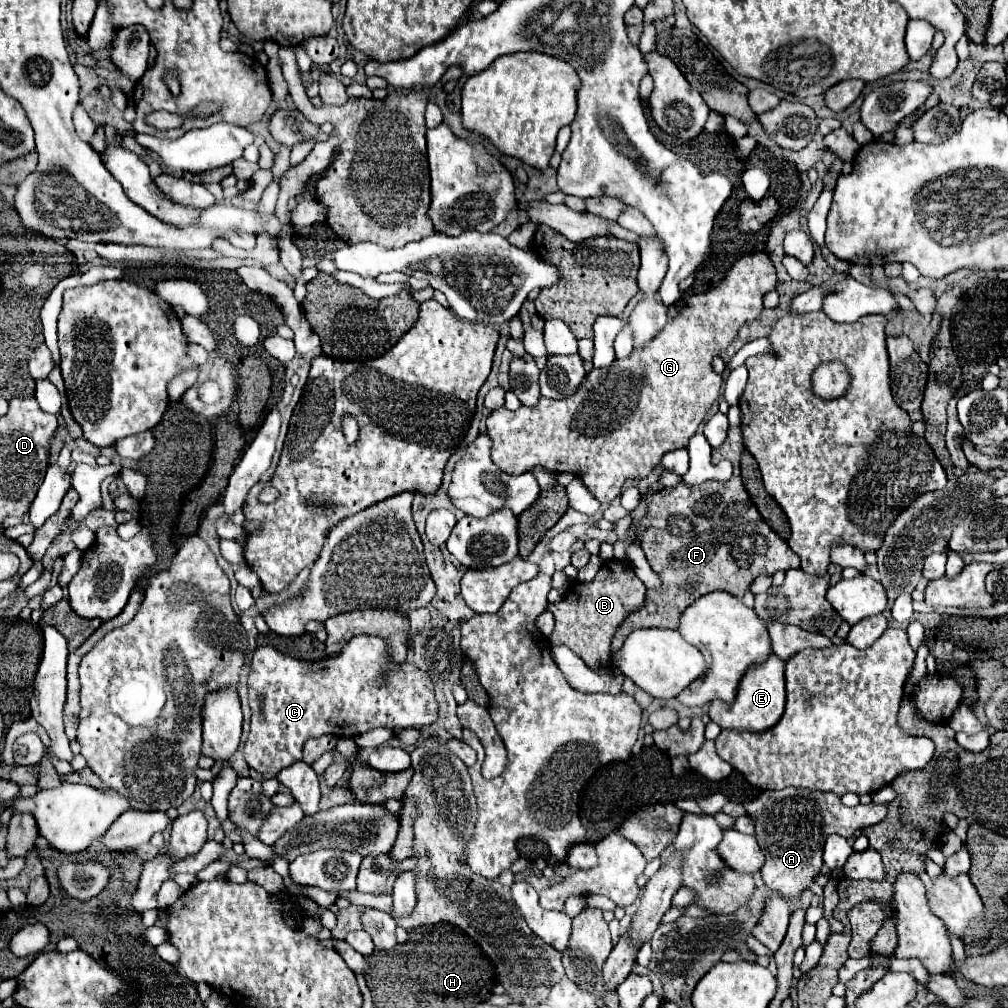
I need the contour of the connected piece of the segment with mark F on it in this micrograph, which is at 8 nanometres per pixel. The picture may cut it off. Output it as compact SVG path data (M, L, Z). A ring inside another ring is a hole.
M729 427L727 439L713 449L711 455L713 463L719 463L721 459L733 463L733 477L729 481L703 481L701 485L687 485L681 481L677 487L645 497L647 515L637 527L637 533L641 535L641 549L645 551L651 569L661 577L665 589L663 593L647 591L645 607L629 615L629 619L617 629L613 651L619 651L627 635L635 629L677 629L683 611L705 593L721 589L743 597L755 577L799 569L797 555L793 555L787 541L775 535L775 531L761 519L741 483L743 449L741 427Z

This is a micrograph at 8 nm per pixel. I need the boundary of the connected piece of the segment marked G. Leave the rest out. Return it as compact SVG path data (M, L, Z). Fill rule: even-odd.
M767 253L743 255L743 259L731 267L727 277L715 289L687 295L671 305L667 325L645 349L615 361L607 369L593 369L575 395L561 401L541 397L535 407L521 405L517 411L509 411L507 407L495 409L487 417L487 433L493 441L493 463L509 475L527 473L535 465L547 467L553 473L571 471L603 505L609 505L621 495L621 487L627 479L647 477L661 463L665 453L687 447L691 435L697 431L711 403L719 395L721 375L717 375L711 367L713 357L727 351L727 347L737 339L739 329L749 319L757 319L761 315L763 295L775 287L777 275Z

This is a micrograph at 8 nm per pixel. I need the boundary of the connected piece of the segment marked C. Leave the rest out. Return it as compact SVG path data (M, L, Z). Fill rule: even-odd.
M353 637L353 641L349 641L345 647L343 647L343 651L341 651L341 655L337 655L335 659L323 659L323 661L317 661L317 663L305 663L305 661L299 661L299 659L293 659L293 657L289 657L289 655L283 655L283 653L279 653L275 647L269 647L269 645L265 645L265 647L257 647L255 649L255 653L253 653L253 661L251 661L251 675L249 675L249 703L251 703L251 711L253 711L253 717L251 717L251 733L249 733L249 739L247 739L247 743L245 743L245 761L249 763L249 767L251 769L255 769L255 771L259 771L259 773L279 773L281 769L285 769L285 767L291 767L293 763L297 763L297 761L301 761L301 751L303 751L303 743L309 739L309 737L319 737L319 735L337 735L337 737L355 737L355 735L361 735L361 733L365 733L365 731L369 731L369 729L375 729L375 727L391 727L391 729L397 729L397 727L401 727L401 729L405 729L405 727L415 727L415 729L419 729L419 727L425 727L425 725L431 725L435 719L437 719L437 703L435 703L435 697L433 697L433 685L429 683L429 675L427 673L423 673L423 671L417 671L417 667L413 667L413 665L409 665L409 663L403 663L403 665L399 665L399 667L389 667L389 671L387 671L387 663L389 663L389 657L387 657L387 645L385 645L385 641L381 639L381 637ZM387 671L387 677L385 677L385 681L379 685L379 675L381 673L385 673Z

